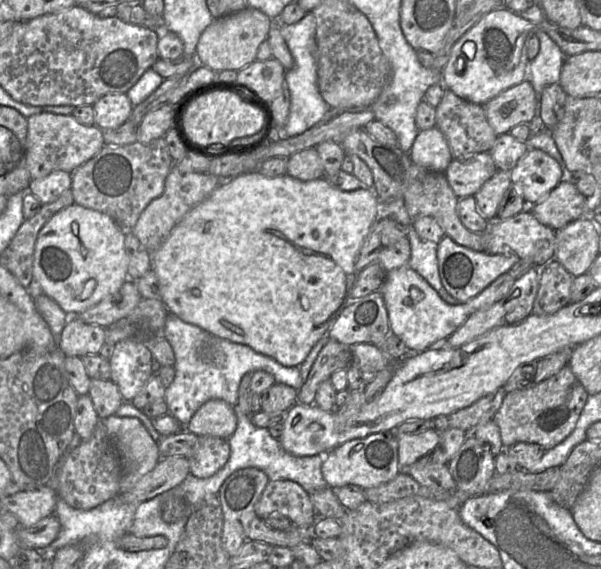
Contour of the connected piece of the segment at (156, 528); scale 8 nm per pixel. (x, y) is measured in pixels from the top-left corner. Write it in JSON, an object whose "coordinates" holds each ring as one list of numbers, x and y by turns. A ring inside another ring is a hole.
{"coordinates":[[163,493,138,505,130,533,136,537,164,536,168,540,169,552,179,542,192,514,192,507,185,501,185,514,175,523,165,523,161,518,160,505]]}

